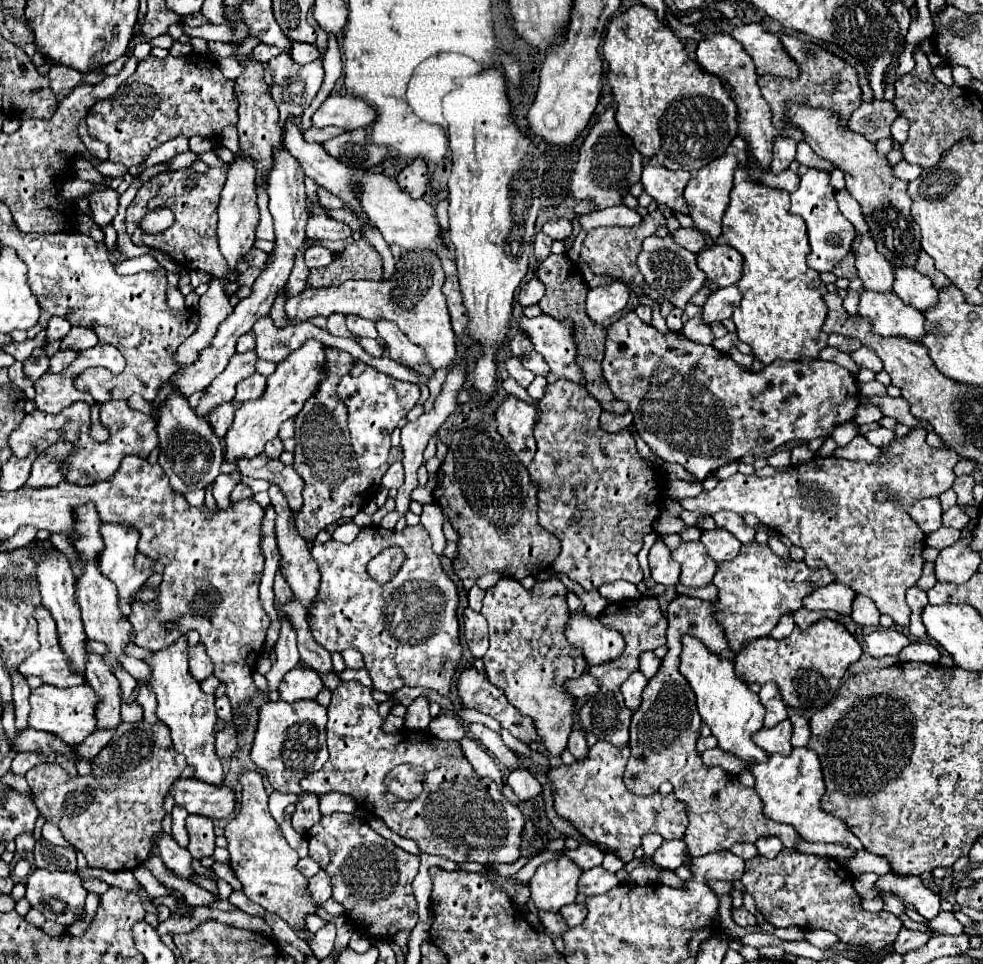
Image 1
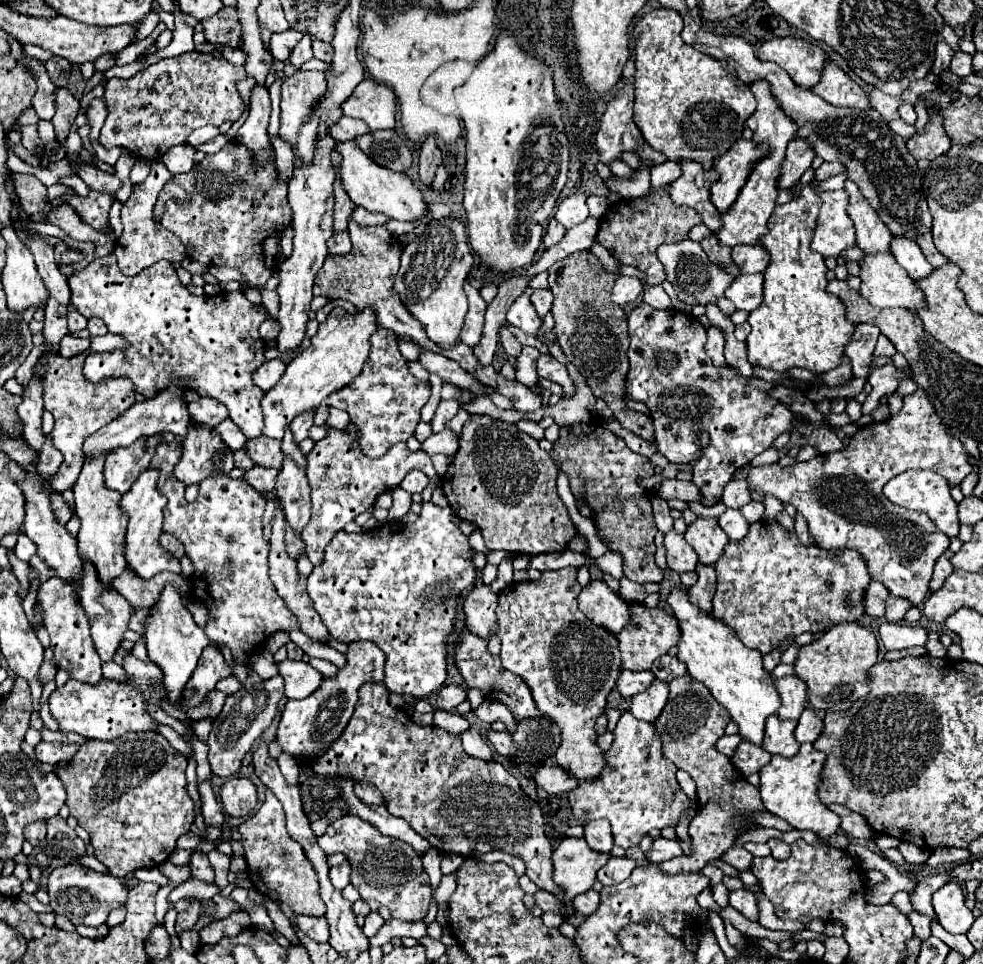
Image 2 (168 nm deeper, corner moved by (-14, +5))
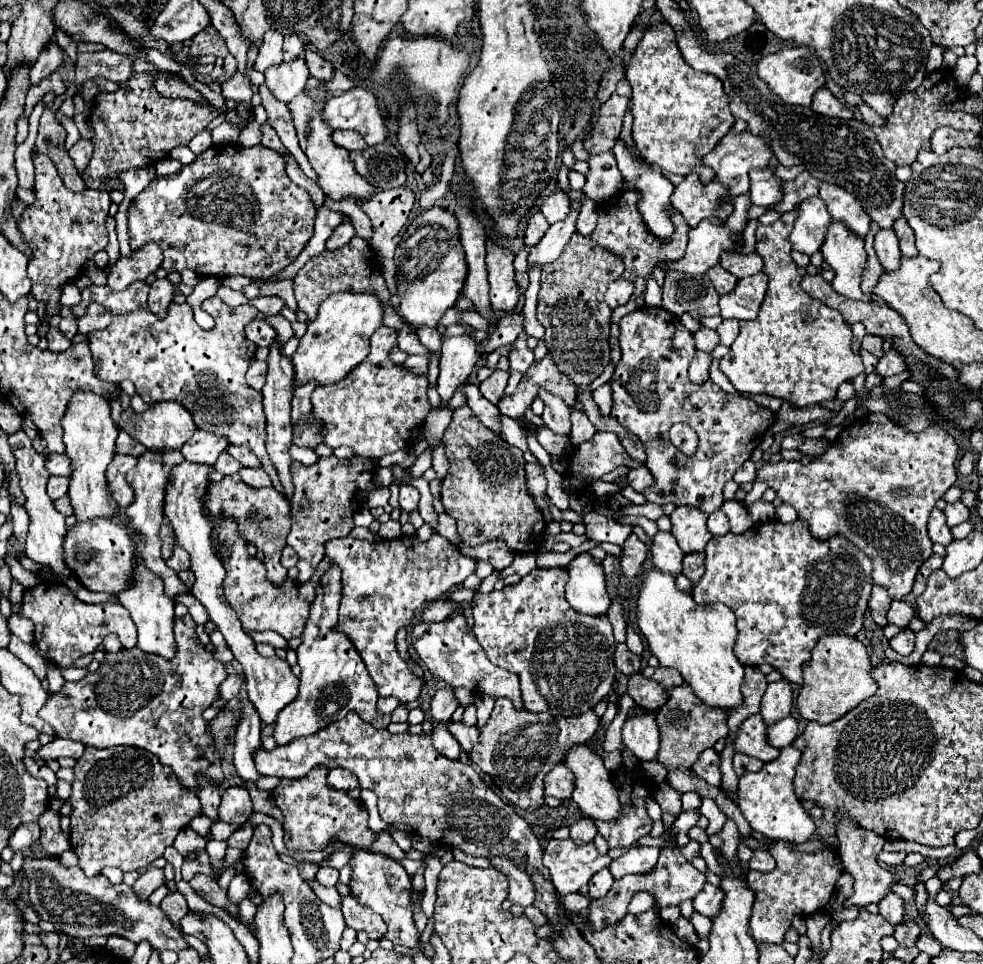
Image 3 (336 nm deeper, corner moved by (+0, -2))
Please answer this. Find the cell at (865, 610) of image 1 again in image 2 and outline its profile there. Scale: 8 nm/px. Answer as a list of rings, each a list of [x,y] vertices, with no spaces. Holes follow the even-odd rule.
[[[891,595],[887,599],[887,613],[885,613],[885,617],[887,617],[887,621],[901,621],[905,617],[907,609],[911,609],[911,607],[913,607],[911,601]]]

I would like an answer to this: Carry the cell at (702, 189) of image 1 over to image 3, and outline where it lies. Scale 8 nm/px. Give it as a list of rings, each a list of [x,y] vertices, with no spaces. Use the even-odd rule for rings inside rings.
[[[743,132],[743,134],[727,134],[707,156],[703,156],[703,164],[715,170],[715,176],[719,182],[733,182],[733,186],[727,188],[727,196],[725,198],[735,198],[741,196],[749,190],[749,172],[755,168],[765,168],[769,166],[773,158],[773,152],[769,150],[769,146],[765,144],[763,138],[751,134],[751,132]]]

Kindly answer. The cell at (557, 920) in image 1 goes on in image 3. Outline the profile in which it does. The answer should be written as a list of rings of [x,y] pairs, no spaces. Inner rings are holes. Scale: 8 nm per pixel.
[[[491,858],[491,862],[493,862],[493,868],[497,868],[503,874],[507,874],[507,878],[509,878],[511,888],[509,888],[509,896],[507,898],[513,904],[521,906],[521,908],[531,906],[533,904],[533,896],[535,896],[535,888],[533,888],[533,882],[525,876],[525,872],[523,870],[519,872],[519,868],[513,862],[505,860],[505,858]]]

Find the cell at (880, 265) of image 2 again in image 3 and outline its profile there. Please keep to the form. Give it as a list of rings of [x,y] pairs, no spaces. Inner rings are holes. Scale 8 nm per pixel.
[[[833,222],[827,232],[821,254],[835,270],[835,278],[831,284],[839,294],[861,302],[871,302],[869,296],[861,290],[863,272],[867,270],[867,252],[859,236],[855,236],[843,224]]]

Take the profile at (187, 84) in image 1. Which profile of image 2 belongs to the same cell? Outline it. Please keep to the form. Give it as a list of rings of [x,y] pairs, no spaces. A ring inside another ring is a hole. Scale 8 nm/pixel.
[[[191,51],[149,65],[131,79],[111,79],[105,85],[109,115],[101,129],[99,143],[105,149],[123,147],[143,159],[161,159],[167,149],[185,143],[191,131],[203,125],[219,127],[225,121],[237,121],[243,113],[243,101],[235,83],[243,77],[243,67]]]

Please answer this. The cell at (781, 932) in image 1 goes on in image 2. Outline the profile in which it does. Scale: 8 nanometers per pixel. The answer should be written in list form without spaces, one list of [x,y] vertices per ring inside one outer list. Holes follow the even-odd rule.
[[[759,891],[757,893],[757,905],[759,905],[759,925],[765,927],[765,929],[771,929],[771,931],[803,931],[805,925],[799,923],[799,921],[783,921],[779,917],[775,917],[775,911],[773,911],[773,905],[767,901],[767,897]]]

